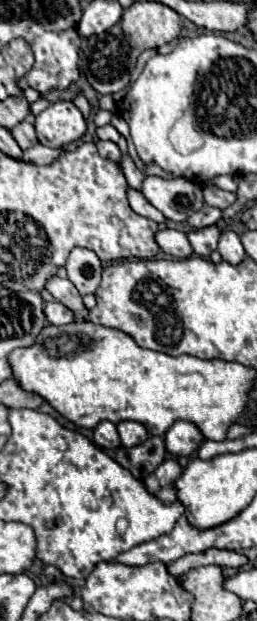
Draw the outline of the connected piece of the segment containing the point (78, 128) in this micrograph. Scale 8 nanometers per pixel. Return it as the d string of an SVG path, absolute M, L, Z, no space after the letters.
M58 101L36 115L34 127L42 145L60 149L86 133L86 119L72 101Z

